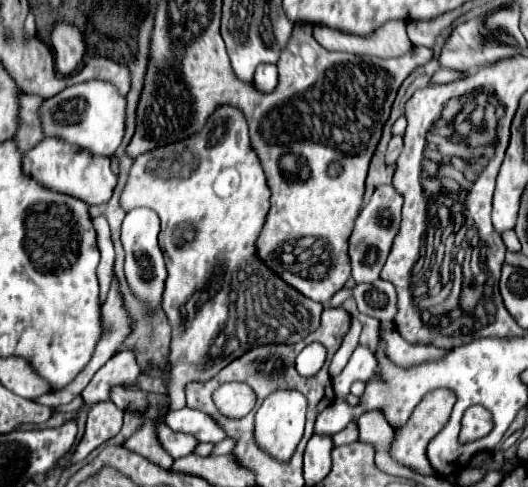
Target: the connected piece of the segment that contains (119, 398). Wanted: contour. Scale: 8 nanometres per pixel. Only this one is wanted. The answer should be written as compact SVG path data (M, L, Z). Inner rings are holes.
M134 382L132 386L128 388L112 388L112 394L110 394L112 402L122 408L122 410L128 410L128 408L136 408L138 412L146 412L146 398L144 394L138 390L138 382Z

